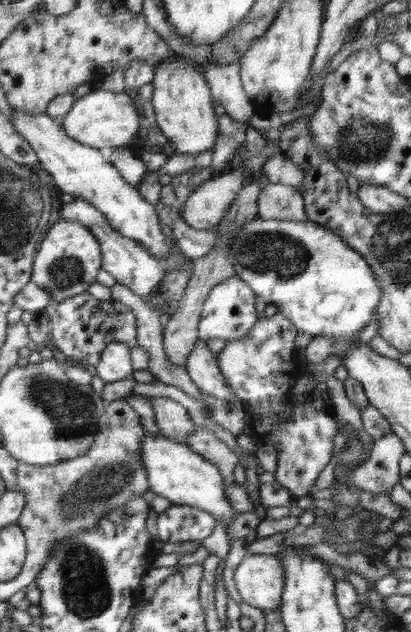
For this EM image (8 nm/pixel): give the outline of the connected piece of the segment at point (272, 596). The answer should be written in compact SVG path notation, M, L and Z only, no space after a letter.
M277 555L245 556L234 571L242 601L260 610L277 611L284 591L284 566Z

